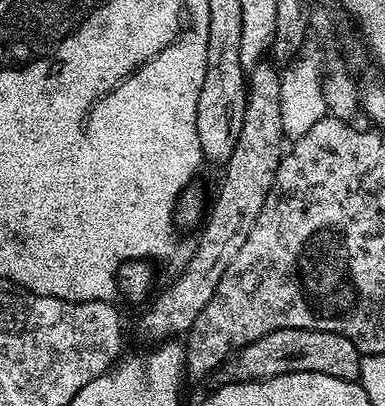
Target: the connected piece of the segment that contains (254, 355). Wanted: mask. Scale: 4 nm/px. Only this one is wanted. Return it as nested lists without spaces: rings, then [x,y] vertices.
[[[277,329],[240,347],[214,372],[216,384],[248,383],[254,379],[272,379],[285,373],[325,373],[341,381],[356,382],[361,369],[361,356],[357,345],[341,333],[329,333],[325,329]]]

